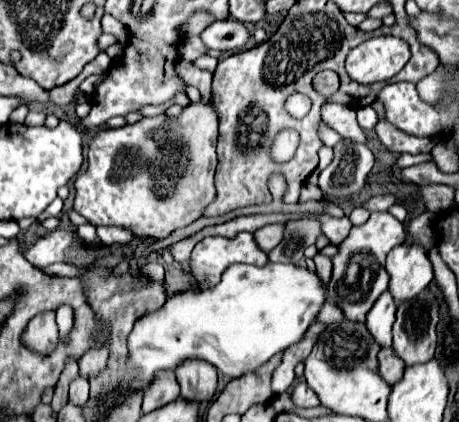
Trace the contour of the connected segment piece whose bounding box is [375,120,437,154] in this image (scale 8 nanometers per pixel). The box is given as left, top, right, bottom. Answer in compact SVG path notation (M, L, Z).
M379 120L379 124L375 126L375 132L379 136L379 140L383 142L383 146L389 152L397 152L397 154L425 154L431 152L431 148L435 146L437 140L423 140L417 136L411 136L407 132L401 132L399 128L395 128L393 124Z

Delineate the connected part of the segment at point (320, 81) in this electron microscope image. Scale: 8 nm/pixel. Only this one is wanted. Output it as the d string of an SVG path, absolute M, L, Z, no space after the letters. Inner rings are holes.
M319 72L315 78L313 78L313 86L321 92L321 94L333 94L335 88L339 88L339 74L337 72ZM333 88L333 90L331 90Z

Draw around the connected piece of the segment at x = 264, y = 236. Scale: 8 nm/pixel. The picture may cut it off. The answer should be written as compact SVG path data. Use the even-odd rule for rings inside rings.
M269 224L269 226L259 228L255 232L259 248L263 252L271 252L283 240L283 232L285 232L285 224Z

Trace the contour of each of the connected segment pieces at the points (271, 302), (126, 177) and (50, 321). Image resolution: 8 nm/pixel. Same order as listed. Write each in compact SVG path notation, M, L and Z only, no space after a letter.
M231 264L217 286L207 290L185 290L141 320L127 338L129 358L123 388L145 390L157 370L175 370L185 360L205 360L219 372L239 378L265 364L273 354L299 342L315 322L325 302L325 288L315 272L293 264L251 266Z
M179 62L175 66L179 78L199 88L201 100L183 108L177 118L169 116L153 116L141 118L131 126L121 128L107 128L99 130L89 144L87 152L87 168L81 170L75 178L75 210L87 218L93 226L123 226L129 228L135 236L147 238L157 236L165 238L171 232L189 226L197 218L203 216L203 210L213 202L215 186L213 174L217 166L217 112L213 106L213 92L211 92L211 72L195 68L191 62Z
M43 312L32 318L22 338L23 344L35 352L43 352L43 354L52 352L59 342L55 312Z

